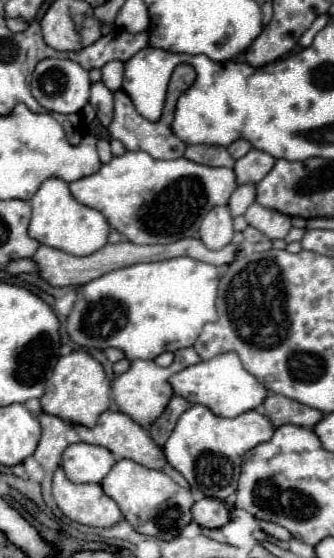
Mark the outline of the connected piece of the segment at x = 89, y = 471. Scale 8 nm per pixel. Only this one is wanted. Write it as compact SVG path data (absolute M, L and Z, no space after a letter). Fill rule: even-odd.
M89 443L69 445L63 453L63 469L73 483L99 483L115 463L117 459L109 449Z

